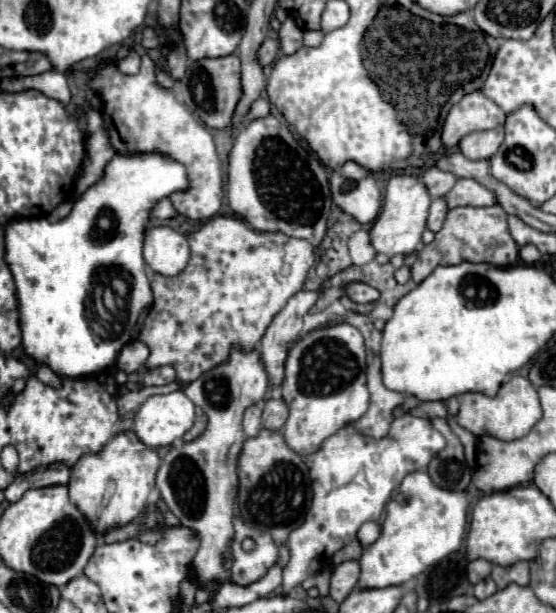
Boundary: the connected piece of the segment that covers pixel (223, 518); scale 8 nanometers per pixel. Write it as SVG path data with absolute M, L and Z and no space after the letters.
M233 347L227 361L205 371L199 379L183 385L185 395L203 409L209 423L201 437L179 447L171 447L161 461L157 473L157 491L165 499L167 507L181 519L183 525L199 531L199 549L193 557L193 573L205 591L213 591L215 585L229 581L225 569L225 557L233 541L233 501L237 493L237 453L241 453L241 441L245 433L241 427L243 413L249 405L259 403L265 397L269 375L261 363L259 349L243 351Z

